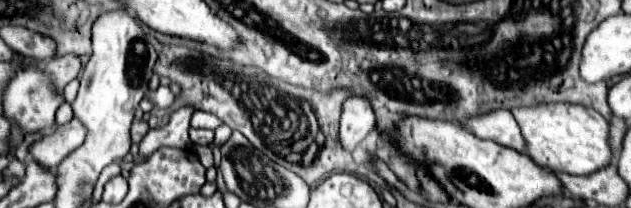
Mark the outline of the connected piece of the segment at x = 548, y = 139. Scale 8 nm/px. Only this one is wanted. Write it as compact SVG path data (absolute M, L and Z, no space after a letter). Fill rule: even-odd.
M539 104L529 108L513 108L511 112L527 140L527 154L545 168L589 176L615 160L609 144L609 122L591 108L577 104Z

